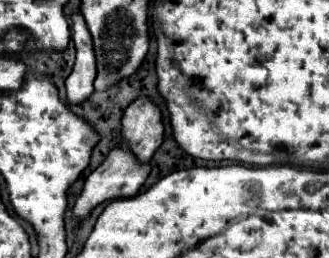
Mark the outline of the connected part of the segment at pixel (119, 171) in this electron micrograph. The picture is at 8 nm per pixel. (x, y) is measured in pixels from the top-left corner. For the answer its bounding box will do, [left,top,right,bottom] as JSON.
[72,147,150,225]

